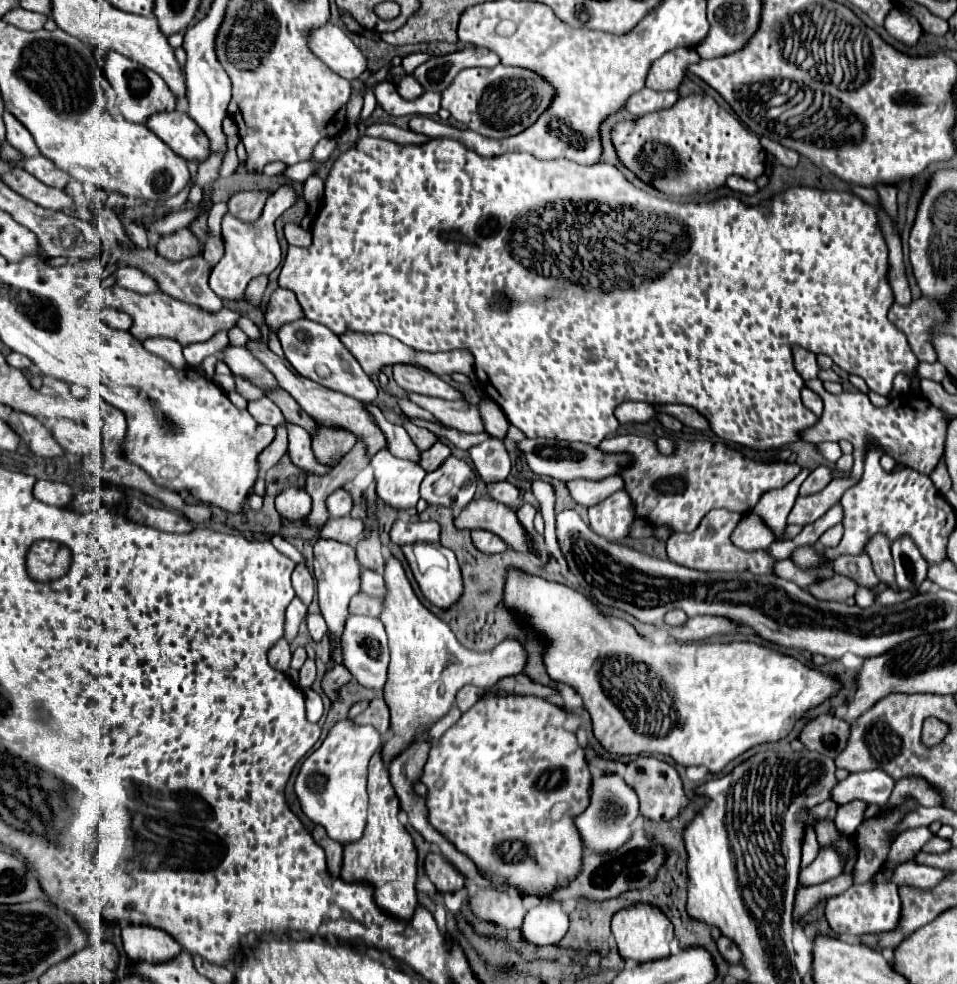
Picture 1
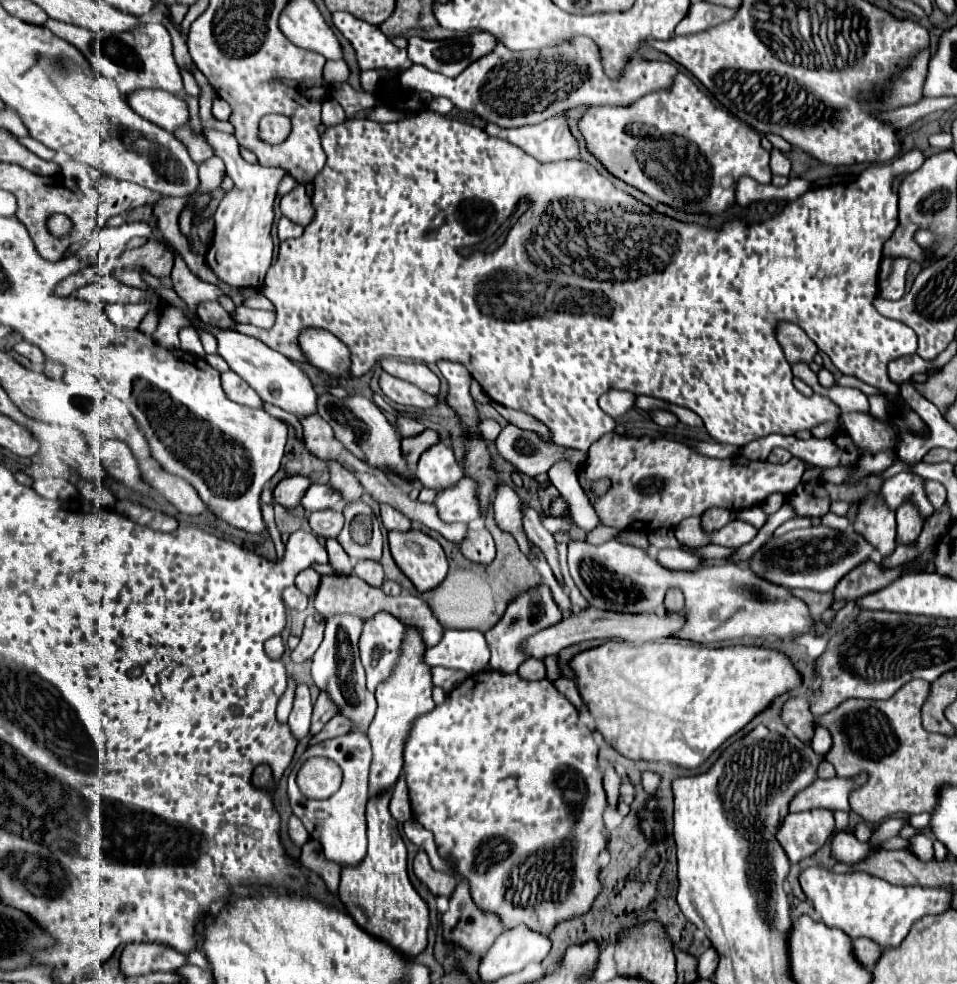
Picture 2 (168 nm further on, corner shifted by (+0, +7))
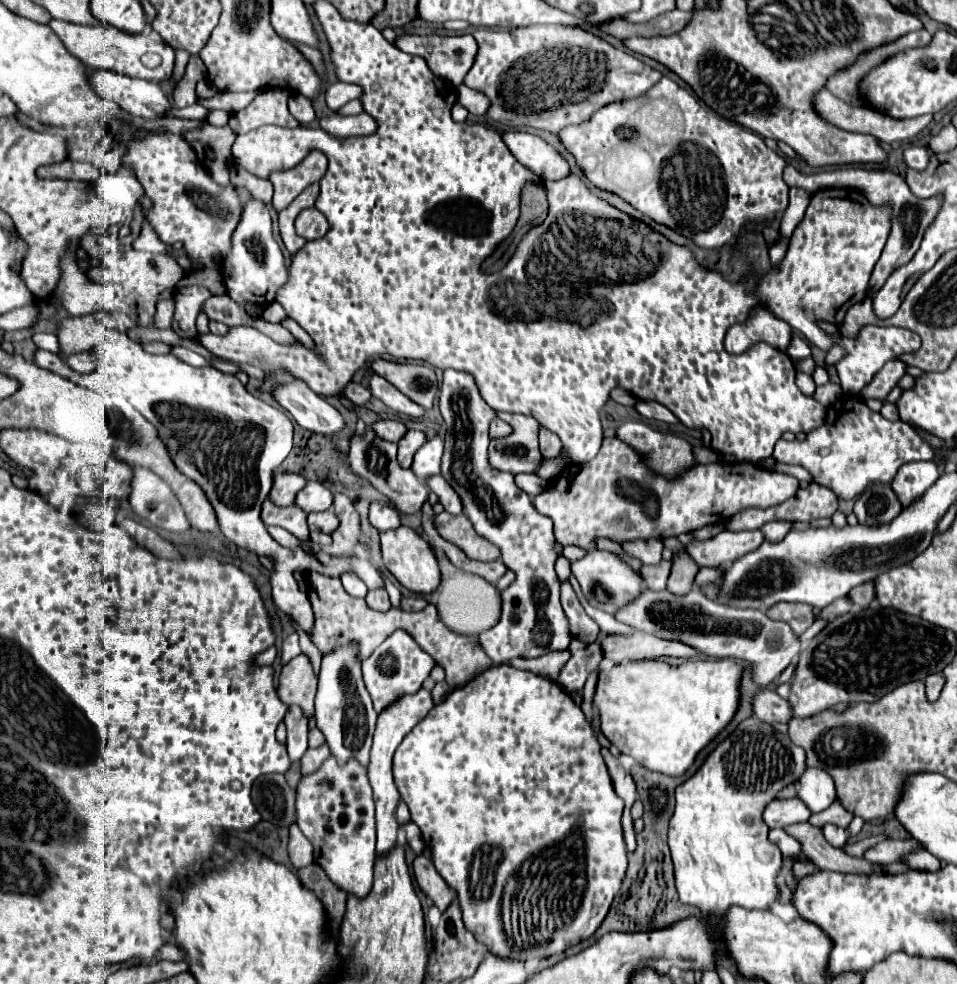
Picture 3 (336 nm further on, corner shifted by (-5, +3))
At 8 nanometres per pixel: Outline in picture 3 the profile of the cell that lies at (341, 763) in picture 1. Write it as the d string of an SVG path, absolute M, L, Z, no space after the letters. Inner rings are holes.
M328 757L316 773L302 775L296 793L296 823L314 845L314 861L326 871L326 875L346 893L354 893L358 897L368 895L368 891L372 889L372 867L376 861L374 803L372 787L368 787L368 767L360 767L356 759L348 759L348 763L338 765L336 757ZM326 779L332 783L332 789L320 785Z

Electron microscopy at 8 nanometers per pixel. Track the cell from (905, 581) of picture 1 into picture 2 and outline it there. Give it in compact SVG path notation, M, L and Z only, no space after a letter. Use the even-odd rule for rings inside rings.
M905 501L903 505L899 505L895 513L897 513L897 541L913 543L923 527L923 517L919 509L911 501Z

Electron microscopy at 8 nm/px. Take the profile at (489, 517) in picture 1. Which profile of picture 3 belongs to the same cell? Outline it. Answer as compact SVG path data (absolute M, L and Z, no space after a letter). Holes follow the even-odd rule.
M442 475L430 477L426 483L428 483L428 487L438 495L438 501L442 503L444 511L448 511L450 515L460 515L460 513L464 513L464 505L460 503L460 495L456 495L456 491L444 481Z

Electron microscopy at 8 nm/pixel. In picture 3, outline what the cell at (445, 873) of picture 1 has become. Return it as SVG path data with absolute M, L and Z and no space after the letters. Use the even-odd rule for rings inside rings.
M418 855L412 869L420 889L434 901L440 911L444 911L456 899L456 893L452 893L452 889L444 883L436 867L432 867L432 859L428 855Z

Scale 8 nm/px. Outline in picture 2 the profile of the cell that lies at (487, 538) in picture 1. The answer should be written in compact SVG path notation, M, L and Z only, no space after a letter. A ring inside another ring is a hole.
M487 529L469 531L467 539L459 543L459 551L465 559L479 565L489 565L495 559L495 543Z

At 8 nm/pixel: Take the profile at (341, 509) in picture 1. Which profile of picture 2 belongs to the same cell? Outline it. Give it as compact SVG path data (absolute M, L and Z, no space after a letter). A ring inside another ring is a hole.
M313 483L301 497L301 507L305 511L331 509L331 507L339 507L339 503L341 503L339 493L335 493L331 485L319 485L319 483Z

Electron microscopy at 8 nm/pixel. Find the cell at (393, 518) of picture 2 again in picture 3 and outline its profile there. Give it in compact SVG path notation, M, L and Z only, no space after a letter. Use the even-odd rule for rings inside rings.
M372 503L370 505L370 523L382 533L388 529L400 527L400 517L394 507L382 505L382 503Z

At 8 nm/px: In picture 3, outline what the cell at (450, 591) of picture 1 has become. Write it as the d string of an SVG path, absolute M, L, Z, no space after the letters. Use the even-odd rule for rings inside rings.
M398 527L386 533L380 533L382 541L382 555L384 555L384 567L408 589L414 593L432 593L440 585L440 565L438 557L430 543L426 543L414 529L410 527Z

